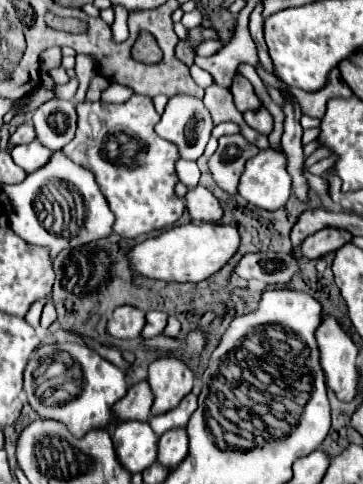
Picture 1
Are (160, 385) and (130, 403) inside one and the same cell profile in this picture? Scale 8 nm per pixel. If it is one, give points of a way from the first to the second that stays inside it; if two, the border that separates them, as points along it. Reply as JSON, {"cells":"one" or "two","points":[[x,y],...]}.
{"cells":"two","points":[[146,380],[148,382],[148,387],[151,389],[152,394],[152,406],[150,409],[150,417]]}

